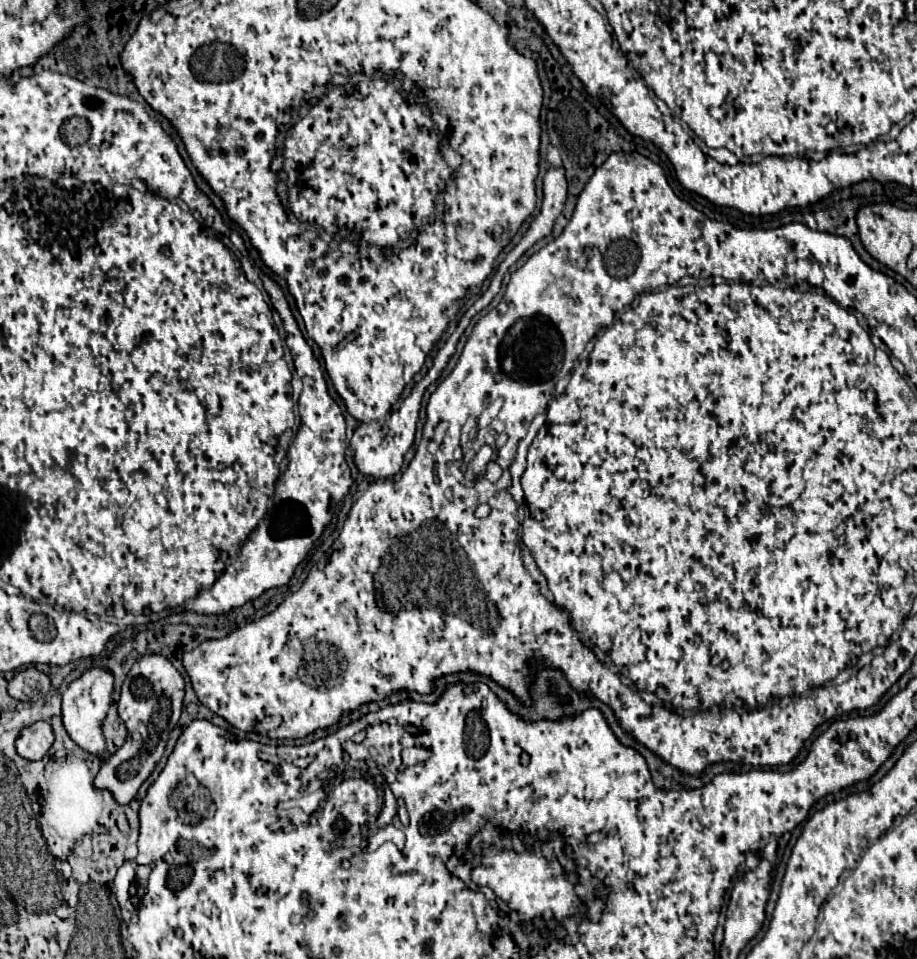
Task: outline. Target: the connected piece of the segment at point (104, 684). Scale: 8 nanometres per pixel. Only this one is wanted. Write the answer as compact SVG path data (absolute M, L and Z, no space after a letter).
M90 668L86 670L80 678L76 678L64 692L64 698L62 698L62 722L64 722L64 728L68 730L70 738L82 746L86 752L98 756L98 758L108 758L108 752L106 752L106 740L102 736L102 720L108 712L108 698L112 696L112 690L114 690L114 676L110 670L106 668Z

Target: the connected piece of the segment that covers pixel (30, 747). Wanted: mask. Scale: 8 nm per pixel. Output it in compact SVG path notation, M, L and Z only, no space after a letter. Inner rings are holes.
M40 720L20 732L16 740L16 750L26 760L40 760L46 756L52 742L54 742L52 724L48 720Z

